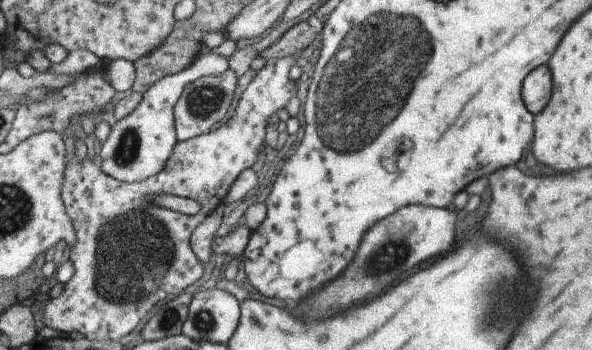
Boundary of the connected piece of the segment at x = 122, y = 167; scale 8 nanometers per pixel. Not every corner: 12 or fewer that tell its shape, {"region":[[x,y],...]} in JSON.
{"region":[[208,53],[160,79],[101,145],[120,182],[156,176],[179,144],[184,89],[230,71]]}

